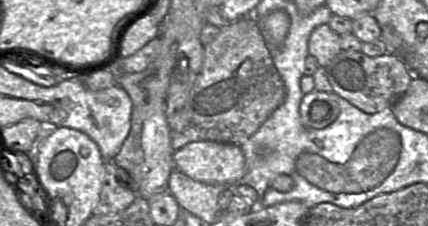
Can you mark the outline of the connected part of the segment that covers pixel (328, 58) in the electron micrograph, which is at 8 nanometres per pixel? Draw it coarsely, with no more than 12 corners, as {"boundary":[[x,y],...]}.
{"boundary":[[328,24],[317,26],[308,53],[327,67],[342,51],[340,35]]}

